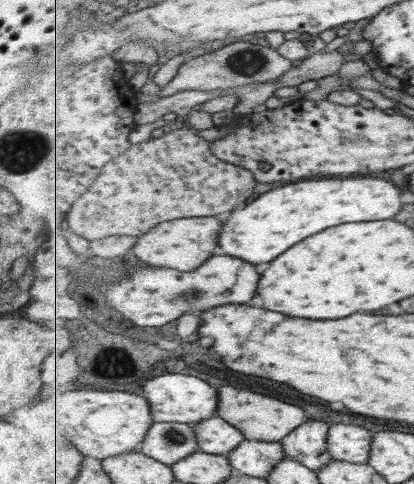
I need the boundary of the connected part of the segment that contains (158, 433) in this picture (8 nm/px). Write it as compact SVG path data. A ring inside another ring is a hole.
M154 422L139 450L158 462L172 466L200 451L194 426L187 423Z

